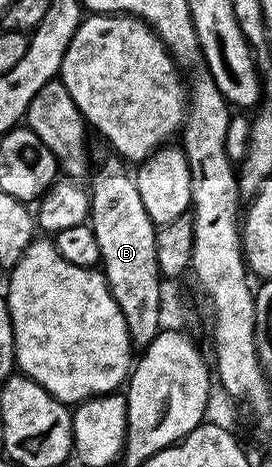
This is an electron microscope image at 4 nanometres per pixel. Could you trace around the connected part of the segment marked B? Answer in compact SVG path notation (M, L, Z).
M113 157L94 176L89 176L89 225L96 233L102 258L100 270L105 275L120 313L128 325L131 344L144 349L160 330L160 285L158 273L158 231L152 217L144 210L140 189L136 189L134 175L122 172L123 160Z

